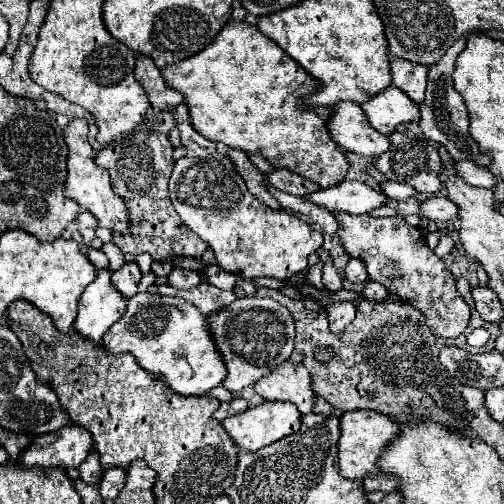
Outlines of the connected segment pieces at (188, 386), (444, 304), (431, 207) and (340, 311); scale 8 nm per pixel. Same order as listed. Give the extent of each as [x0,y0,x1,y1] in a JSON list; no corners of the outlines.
[[102,293,224,397],[336,213,470,339],[420,195,458,221],[328,301,356,333]]

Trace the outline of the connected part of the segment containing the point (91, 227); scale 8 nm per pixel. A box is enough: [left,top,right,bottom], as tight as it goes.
[76,209,98,245]

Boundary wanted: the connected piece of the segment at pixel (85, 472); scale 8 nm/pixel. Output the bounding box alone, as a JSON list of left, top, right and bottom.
[78,451,102,485]

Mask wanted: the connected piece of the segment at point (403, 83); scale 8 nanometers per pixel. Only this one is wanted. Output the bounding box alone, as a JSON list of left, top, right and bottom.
[390,59,428,105]

